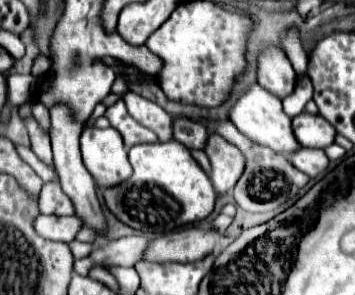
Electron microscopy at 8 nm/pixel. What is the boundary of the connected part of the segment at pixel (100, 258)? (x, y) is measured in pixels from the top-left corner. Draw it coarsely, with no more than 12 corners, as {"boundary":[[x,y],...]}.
{"boundary":[[122,236],[74,260],[88,276],[92,266],[136,266],[150,238]]}

